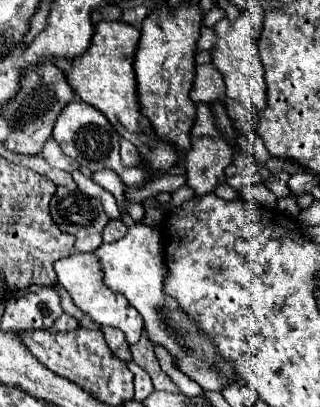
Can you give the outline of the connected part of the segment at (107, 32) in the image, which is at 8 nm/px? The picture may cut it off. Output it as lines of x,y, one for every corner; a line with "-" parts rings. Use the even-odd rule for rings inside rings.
120,20
98,22
94,26
94,36
90,40
88,50
82,56
72,58
70,68
64,72
64,76
66,76
66,82
72,86
72,90
78,94
78,98
94,106
96,110
100,110
110,120
110,124
120,132
120,136
130,140
136,148
146,148
148,152
152,150
152,162
144,158
144,168
154,170
154,172
164,172
176,164
178,156
172,146
166,146
164,142
158,142
152,136
152,128
148,120
144,120
144,116
140,116
138,112
136,78
134,78
134,68
132,68
138,38
140,38
138,28
128,26
-
148,138
150,138
150,146
146,146

